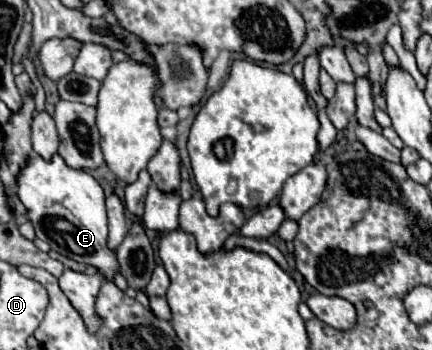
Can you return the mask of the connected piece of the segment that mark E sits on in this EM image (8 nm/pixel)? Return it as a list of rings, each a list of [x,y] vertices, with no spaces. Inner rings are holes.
[[[31,154],[19,172],[17,194],[27,208],[37,238],[47,242],[55,252],[71,260],[91,264],[105,278],[113,280],[113,274],[119,272],[119,266],[115,254],[107,248],[105,196],[103,188],[89,172],[69,168],[59,154],[53,154],[51,160]]]

